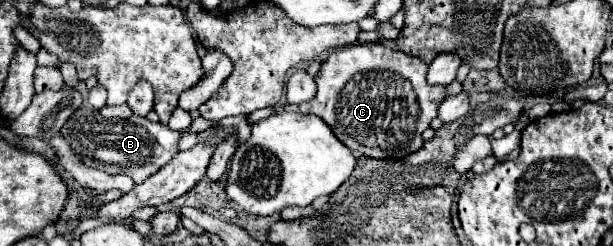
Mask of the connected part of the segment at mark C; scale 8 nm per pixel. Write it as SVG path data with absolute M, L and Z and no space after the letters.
M356 42L346 48L334 50L320 66L316 74L318 94L314 100L300 104L302 114L320 116L336 134L336 138L348 146L356 156L370 156L376 160L386 158L404 158L422 148L422 132L438 116L438 106L446 98L446 86L426 82L428 64L416 60L400 50L392 50L382 44L364 44Z

